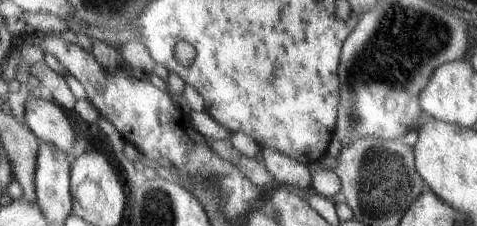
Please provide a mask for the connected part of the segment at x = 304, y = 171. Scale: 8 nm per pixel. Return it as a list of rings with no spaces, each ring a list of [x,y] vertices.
[[[272,148],[264,149],[262,154],[271,174],[278,182],[301,188],[313,188],[312,172],[306,164]]]

